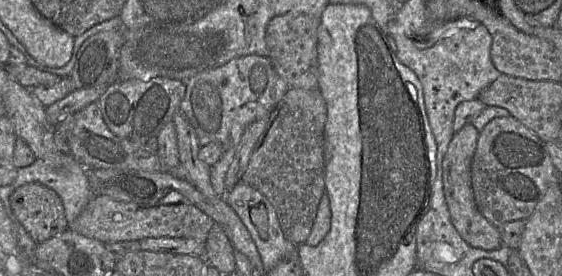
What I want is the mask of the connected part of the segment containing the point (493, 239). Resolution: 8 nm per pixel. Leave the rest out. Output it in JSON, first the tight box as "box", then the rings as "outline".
{"box":[442,124,502,250],"outline":[[[466,124],[454,133],[442,161],[443,190],[451,222],[461,238],[474,248],[494,250],[502,245],[500,233],[498,228],[479,212],[471,184],[471,162],[478,136],[479,131],[472,124]]]}

